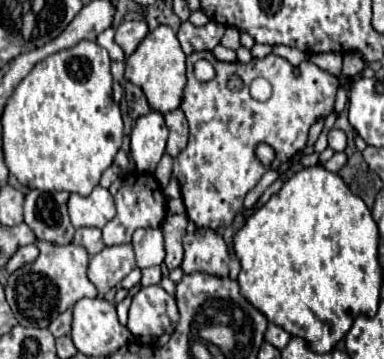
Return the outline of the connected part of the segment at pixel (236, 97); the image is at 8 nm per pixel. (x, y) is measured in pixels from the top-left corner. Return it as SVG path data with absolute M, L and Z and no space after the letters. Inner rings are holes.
M195 51L186 58L186 77L181 111L189 123L189 145L177 155L173 177L181 187L187 217L197 227L219 229L233 223L245 195L259 183L267 169L279 169L289 157L305 149L309 127L333 111L339 81L311 61L293 67L287 59L269 53L261 59L253 57L249 63L225 63L215 59L211 51ZM197 59L207 59L215 67L211 81L201 83L195 79L193 63ZM231 73L241 75L245 81L243 89L227 89ZM255 77L265 77L273 87L273 95L265 103L249 95L249 83ZM261 141L269 143L277 153L277 159L269 167L263 167L255 157L255 145Z

